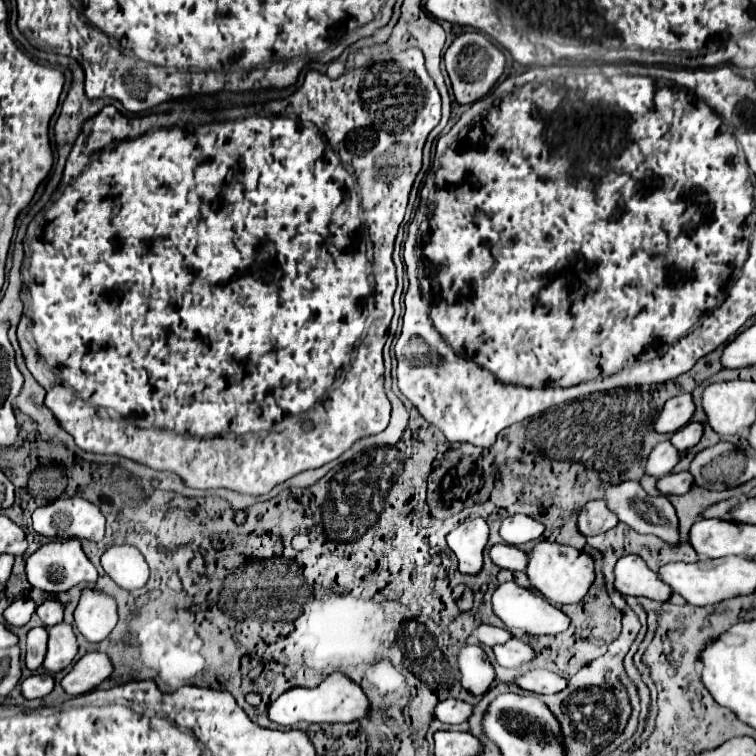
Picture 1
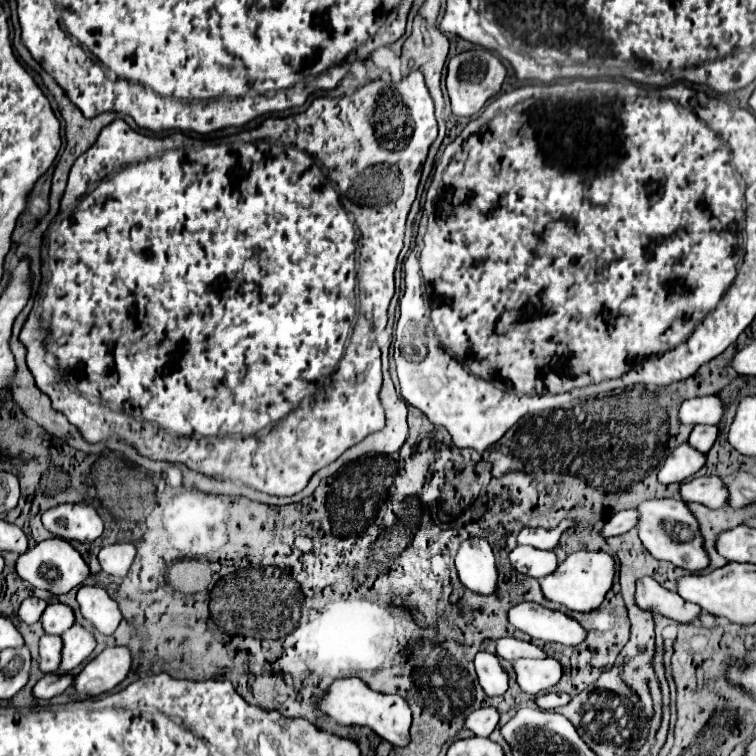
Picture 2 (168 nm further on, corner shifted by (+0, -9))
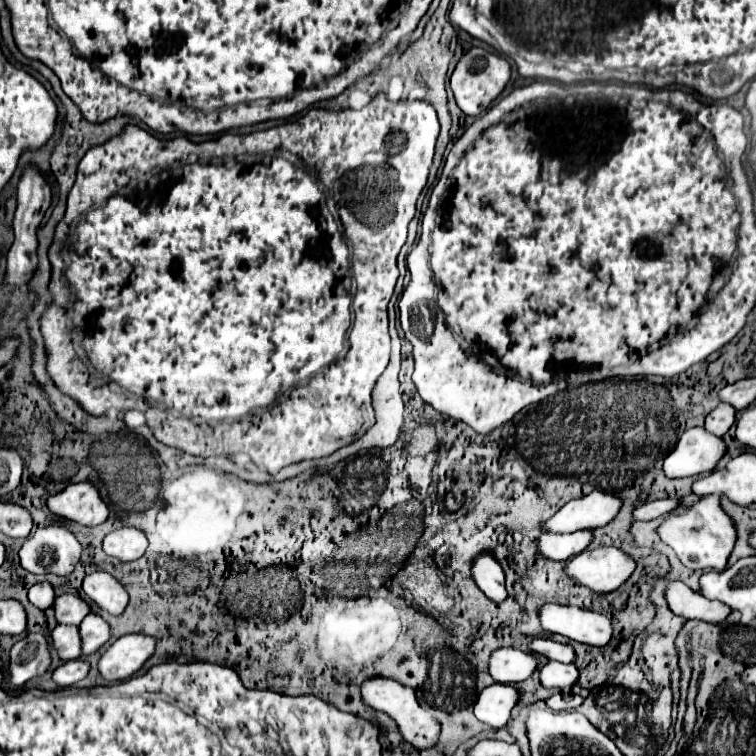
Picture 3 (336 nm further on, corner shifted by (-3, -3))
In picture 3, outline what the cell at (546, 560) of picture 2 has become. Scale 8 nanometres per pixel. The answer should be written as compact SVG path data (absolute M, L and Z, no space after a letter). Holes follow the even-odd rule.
M579 530L573 534L541 534L537 542L537 550L543 558L565 562L571 556L583 552L591 542L591 532Z

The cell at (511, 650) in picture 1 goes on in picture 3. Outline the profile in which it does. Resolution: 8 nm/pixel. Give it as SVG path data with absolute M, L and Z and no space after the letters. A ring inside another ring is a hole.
M549 660L541 670L539 670L539 682L545 688L565 688L577 682L577 668L573 664L563 664Z

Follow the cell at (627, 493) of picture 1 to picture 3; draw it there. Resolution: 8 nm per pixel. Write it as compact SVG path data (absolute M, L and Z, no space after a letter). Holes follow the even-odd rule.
M709 494L697 498L693 504L687 504L685 508L679 508L671 512L663 524L657 528L657 534L663 544L675 550L677 558L687 568L701 568L701 570L723 570L727 564L727 558L733 550L737 532L733 528L733 520L721 510L719 496Z

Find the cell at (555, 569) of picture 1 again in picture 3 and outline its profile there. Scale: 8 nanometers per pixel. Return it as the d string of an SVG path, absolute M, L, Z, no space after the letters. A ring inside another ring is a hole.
M601 546L595 550L583 550L567 566L565 574L591 592L609 594L617 590L635 570L635 560L619 548Z

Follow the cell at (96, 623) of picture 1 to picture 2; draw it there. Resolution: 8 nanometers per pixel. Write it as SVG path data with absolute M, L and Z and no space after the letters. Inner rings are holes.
M82 586L78 590L78 604L82 616L102 634L110 636L118 628L122 614L118 602L108 596L102 586Z

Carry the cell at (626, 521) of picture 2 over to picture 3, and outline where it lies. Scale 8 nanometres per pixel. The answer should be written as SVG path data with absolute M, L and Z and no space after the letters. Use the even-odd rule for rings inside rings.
M651 500L651 502L635 506L633 518L647 522L647 520L653 520L653 518L659 518L659 516L671 512L675 506L679 506L679 500Z

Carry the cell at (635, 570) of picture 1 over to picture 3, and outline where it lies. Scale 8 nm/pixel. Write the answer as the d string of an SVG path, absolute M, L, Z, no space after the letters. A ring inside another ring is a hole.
M669 582L665 588L665 600L673 614L703 622L723 622L729 614L729 608L719 600L707 600L699 592L693 592L683 582Z

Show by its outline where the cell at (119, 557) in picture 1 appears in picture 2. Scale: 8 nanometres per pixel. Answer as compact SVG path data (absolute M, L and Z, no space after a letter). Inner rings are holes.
M110 544L110 546L104 546L98 554L98 562L102 566L104 572L112 574L112 576L126 576L132 562L134 562L134 556L136 556L136 546L134 544Z

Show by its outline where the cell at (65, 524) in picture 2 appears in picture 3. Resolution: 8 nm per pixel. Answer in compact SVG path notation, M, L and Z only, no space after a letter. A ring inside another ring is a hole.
M89 482L69 484L63 492L51 496L47 506L53 514L87 528L99 526L109 516L107 504Z

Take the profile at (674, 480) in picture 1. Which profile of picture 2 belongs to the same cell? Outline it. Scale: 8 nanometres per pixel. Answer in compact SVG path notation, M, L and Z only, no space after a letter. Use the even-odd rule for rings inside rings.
M720 476L692 478L680 484L680 496L686 502L700 502L708 508L722 508L728 504L728 488L724 488Z

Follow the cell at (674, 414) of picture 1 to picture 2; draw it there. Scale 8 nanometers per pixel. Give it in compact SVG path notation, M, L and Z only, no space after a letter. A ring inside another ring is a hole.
M704 396L686 400L680 408L680 422L684 424L720 424L724 418L724 402L720 396Z

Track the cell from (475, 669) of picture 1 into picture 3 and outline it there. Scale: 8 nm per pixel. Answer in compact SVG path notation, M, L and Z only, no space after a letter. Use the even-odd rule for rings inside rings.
M497 648L489 658L489 674L499 684L523 682L531 676L535 666L535 658L517 648Z

